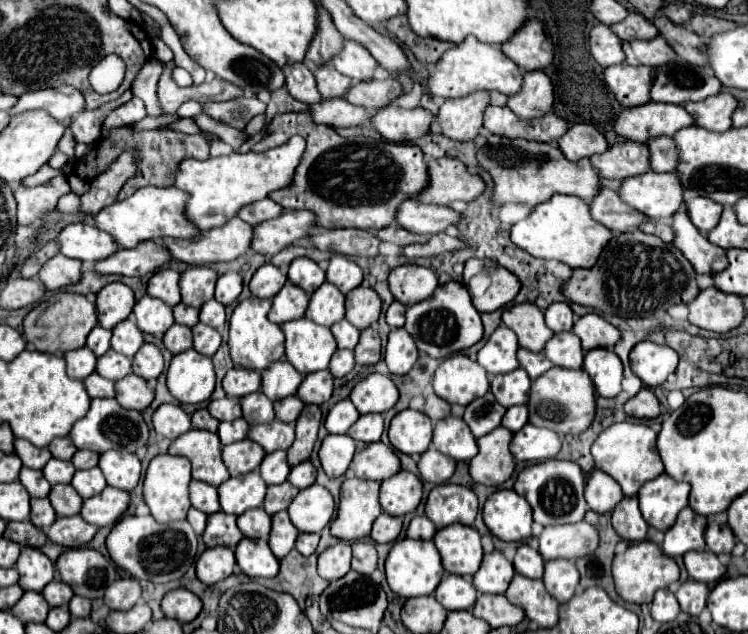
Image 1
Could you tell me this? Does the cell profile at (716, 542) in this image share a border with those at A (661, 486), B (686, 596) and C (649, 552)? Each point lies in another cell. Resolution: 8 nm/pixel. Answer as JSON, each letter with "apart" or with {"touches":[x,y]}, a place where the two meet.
{"A":"apart","B":"apart","C":"apart"}

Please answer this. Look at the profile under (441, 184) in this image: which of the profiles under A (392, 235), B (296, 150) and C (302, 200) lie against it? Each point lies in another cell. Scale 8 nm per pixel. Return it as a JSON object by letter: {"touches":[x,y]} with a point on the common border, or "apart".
{"A":"apart","B":"apart","C":{"touches":[428,178]}}

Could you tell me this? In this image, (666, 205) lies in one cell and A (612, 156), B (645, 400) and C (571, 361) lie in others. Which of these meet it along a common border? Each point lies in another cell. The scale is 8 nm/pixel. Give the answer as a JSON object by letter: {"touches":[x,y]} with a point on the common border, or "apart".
{"A":{"touches":[635,175]},"B":"apart","C":"apart"}

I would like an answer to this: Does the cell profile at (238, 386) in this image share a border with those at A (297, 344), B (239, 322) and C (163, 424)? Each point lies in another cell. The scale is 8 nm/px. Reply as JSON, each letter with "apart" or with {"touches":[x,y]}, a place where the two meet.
{"A":"apart","B":{"touches":[248,368]},"C":"apart"}

